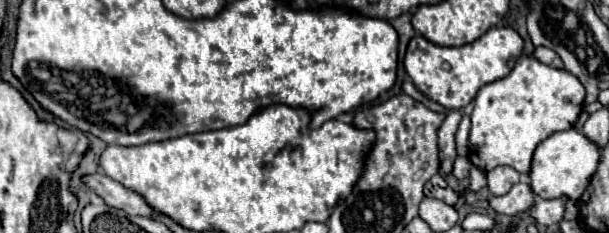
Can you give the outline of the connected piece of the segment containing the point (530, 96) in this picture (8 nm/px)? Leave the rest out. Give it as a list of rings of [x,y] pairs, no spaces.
[[[522,55],[510,75],[484,85],[474,97],[468,159],[484,173],[498,165],[508,165],[520,175],[528,175],[536,145],[556,131],[574,127],[582,113],[584,97],[584,85],[572,73]]]

